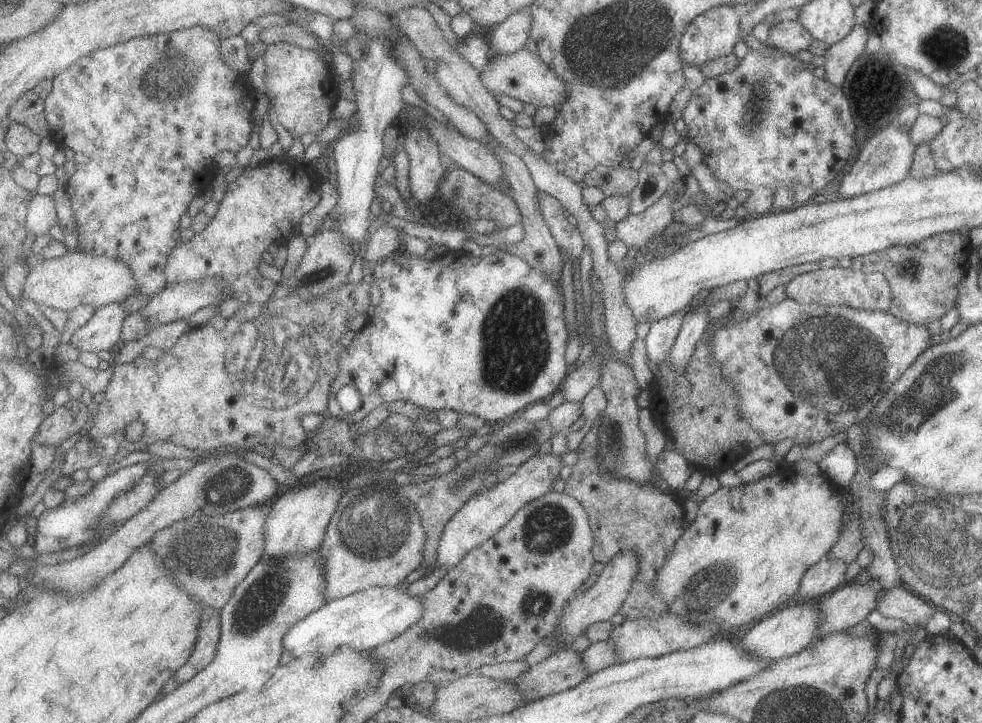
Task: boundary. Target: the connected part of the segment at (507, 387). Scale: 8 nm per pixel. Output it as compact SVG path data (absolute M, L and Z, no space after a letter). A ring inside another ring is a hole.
M503 246L490 255L475 256L472 253L461 254L454 258L453 262L447 265L447 258L440 254L434 258L424 259L424 256L417 256L407 252L398 254L389 254L385 259L369 262L366 257L362 258L362 268L368 277L378 285L382 296L380 303L374 309L371 318L366 321L365 325L356 333L354 341L345 348L342 348L342 357L339 358L339 376L335 378L333 388L331 388L330 405L327 409L328 415L347 420L351 424L363 420L367 414L373 412L375 408L383 405L395 405L399 401L408 400L410 403L427 410L451 409L463 416L475 415L489 422L499 422L506 418L514 418L525 409L527 404L533 404L537 400L548 400L557 391L561 391L564 381L572 366L565 360L565 350L567 350L567 320L565 320L565 304L563 291L559 282L547 274L547 270L537 270L531 266L521 256L515 256L503 248ZM342 386L355 386L361 394L362 405L357 412L345 414L343 408L337 400L337 394Z

